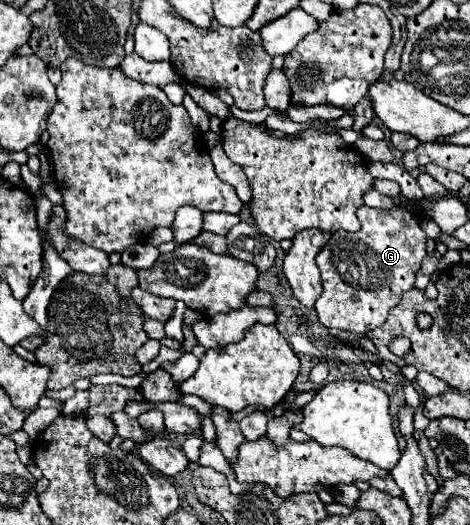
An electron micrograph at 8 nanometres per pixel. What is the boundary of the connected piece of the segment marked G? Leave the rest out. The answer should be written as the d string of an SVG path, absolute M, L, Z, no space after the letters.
M361 205L357 219L361 223L357 233L335 233L315 257L323 285L321 297L315 301L315 311L327 329L363 335L383 325L395 301L413 289L415 273L427 255L427 235L421 229L419 215L405 207L383 211Z

